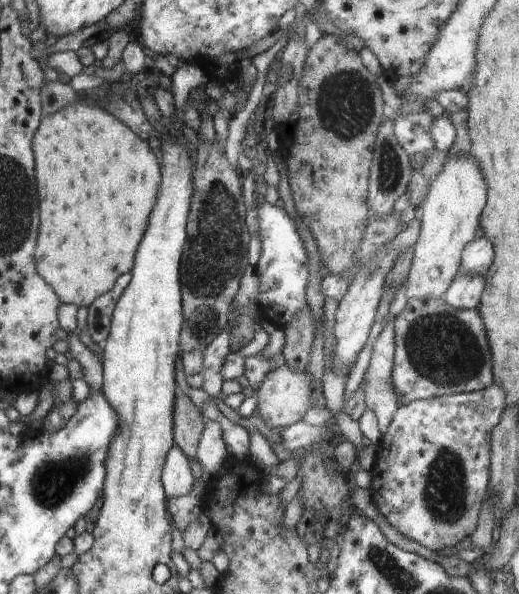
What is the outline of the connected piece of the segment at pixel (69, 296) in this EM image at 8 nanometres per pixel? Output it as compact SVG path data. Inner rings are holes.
M79 102L43 117L43 129L39 129L39 137L35 137L34 155L39 157L39 193L43 193L39 274L63 304L89 307L97 297L111 291L118 277L129 273L133 267L139 242L147 229L147 219L159 195L159 163L148 142L117 117L101 107Z

